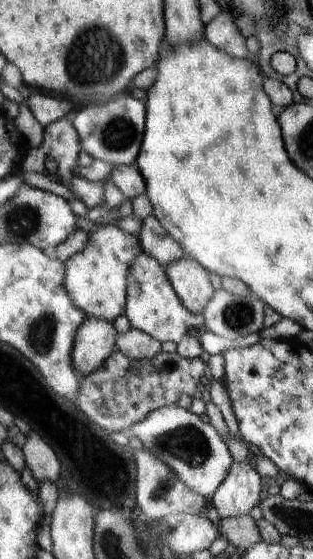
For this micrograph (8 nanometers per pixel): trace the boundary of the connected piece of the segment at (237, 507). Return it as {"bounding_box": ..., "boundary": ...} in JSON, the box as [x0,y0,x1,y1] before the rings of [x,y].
{"bounding_box":[209,461,263,520],"boundary":[[[247,461],[235,462],[228,476],[211,496],[209,505],[217,509],[221,520],[235,516],[249,516],[258,505],[263,491],[262,477]]]}

